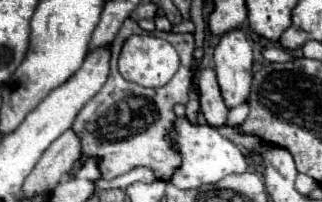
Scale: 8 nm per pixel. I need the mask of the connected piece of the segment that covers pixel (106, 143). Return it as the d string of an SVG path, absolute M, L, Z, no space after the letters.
M126 19L122 23L122 29L118 31L116 39L110 45L110 75L104 83L104 87L82 107L82 111L76 115L72 131L82 141L82 153L78 159L78 165L84 165L90 157L98 159L100 175L102 179L114 179L118 175L128 173L134 167L148 167L154 171L156 179L168 181L172 173L176 171L176 165L180 165L180 157L176 157L176 151L172 149L166 131L172 127L172 121L176 115L172 113L172 107L176 103L188 103L188 93L192 87L192 75L194 75L194 35L192 33L162 33L156 31L158 37L166 39L180 55L180 69L176 75L158 89L146 89L146 87L132 87L130 81L120 77L118 73L118 55L122 49L122 43L132 33L138 33L138 25L132 23L132 19Z

